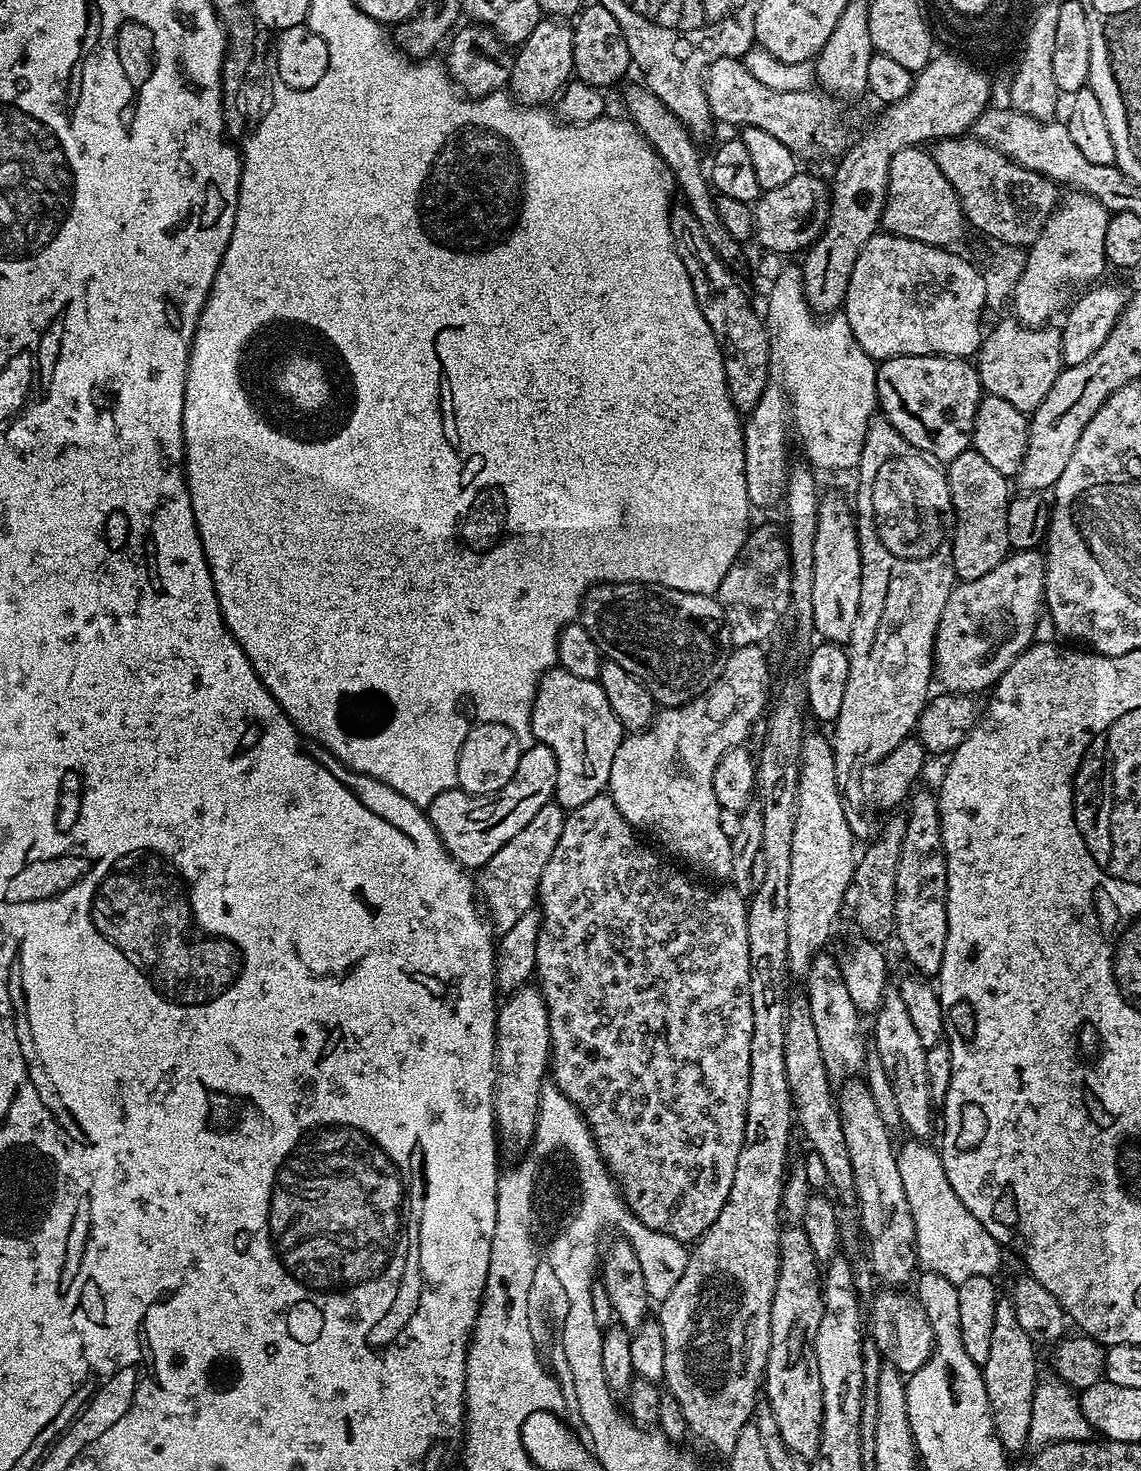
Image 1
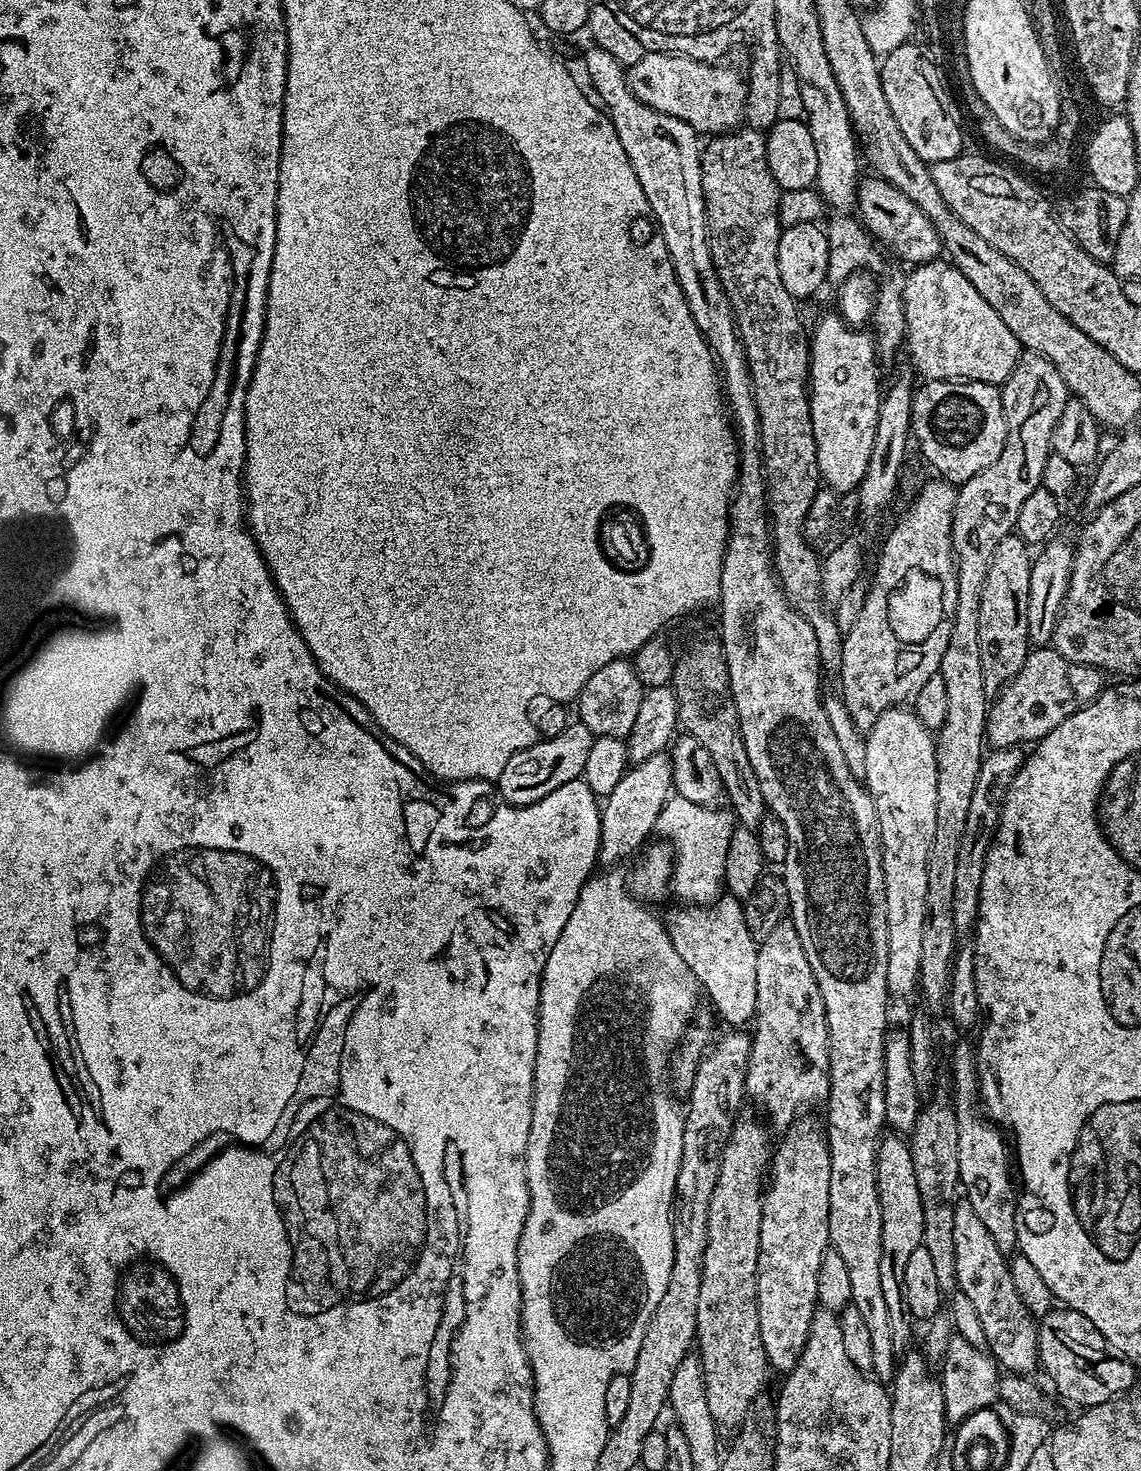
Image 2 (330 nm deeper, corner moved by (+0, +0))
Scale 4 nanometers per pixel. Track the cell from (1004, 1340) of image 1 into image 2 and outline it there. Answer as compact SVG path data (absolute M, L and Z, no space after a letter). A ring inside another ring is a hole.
M970 1043L960 1044L952 1052L952 1092L958 1118L958 1174L960 1188L966 1195L966 1203L978 1214L986 1225L986 1231L998 1250L1005 1254L1017 1251L1018 1230L1016 1229L1017 1189L1012 1189L1012 1176L1008 1173L1010 1152L1004 1149L1001 1129L989 1122L978 1107L978 1081L976 1078L976 1049ZM953 1092L953 1093L952 1093ZM956 1095L956 1100L955 1096ZM977 1108L977 1109L976 1109ZM981 1116L981 1117L980 1117ZM997 1128L997 1129L996 1129ZM1000 1131L1000 1132L999 1132Z

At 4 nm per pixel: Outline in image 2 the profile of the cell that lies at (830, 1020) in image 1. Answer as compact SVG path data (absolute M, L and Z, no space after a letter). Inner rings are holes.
M888 1134L881 1139L876 1151L876 1181L878 1202L882 1210L882 1295L886 1297L886 1310L890 1310L890 1334L894 1334L894 1346L898 1350L904 1350L912 1340L914 1321L904 1301L902 1273L906 1270L910 1254L924 1243L922 1194L918 1194L918 1174L914 1174L914 1158L907 1139L896 1134Z

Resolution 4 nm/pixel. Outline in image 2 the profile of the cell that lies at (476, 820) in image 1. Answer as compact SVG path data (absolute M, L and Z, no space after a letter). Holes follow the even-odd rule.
M579 722L569 723L556 737L537 739L536 743L523 748L514 754L514 758L510 758L510 762L506 762L506 770L502 770L498 781L500 797L507 804L521 808L527 804L539 804L546 794L558 790L558 786L581 779L593 739L592 731Z

